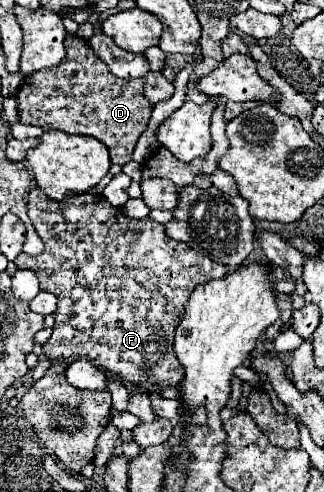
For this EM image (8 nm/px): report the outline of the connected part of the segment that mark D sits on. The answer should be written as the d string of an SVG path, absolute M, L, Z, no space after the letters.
M68 35L66 51L68 53L60 65L52 69L42 69L24 77L16 93L16 107L20 113L20 121L26 125L38 125L44 131L60 129L66 133L80 133L80 135L96 137L108 147L112 163L124 165L132 161L132 151L136 147L136 141L144 133L148 119L152 115L152 105L144 97L144 79L120 79L112 75L108 65L90 49L90 45L82 37Z

